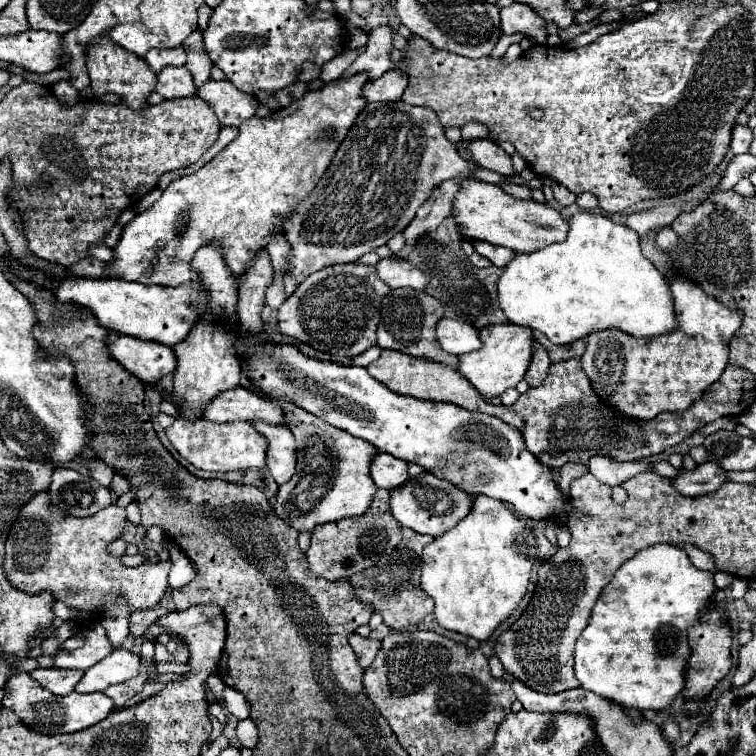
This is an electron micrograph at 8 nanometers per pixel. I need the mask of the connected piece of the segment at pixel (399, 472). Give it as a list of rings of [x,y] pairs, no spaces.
[[[376,453],[372,457],[370,473],[372,473],[374,483],[378,487],[386,487],[386,489],[394,489],[396,485],[404,485],[410,479],[408,463],[396,459],[396,457],[390,457],[386,453]]]

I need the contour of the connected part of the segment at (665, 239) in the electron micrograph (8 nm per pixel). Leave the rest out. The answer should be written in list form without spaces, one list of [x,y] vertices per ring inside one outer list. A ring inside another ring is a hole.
[[[664,227],[664,229],[660,229],[660,233],[656,237],[656,243],[658,243],[660,249],[672,249],[672,247],[678,245],[678,235],[672,229]]]

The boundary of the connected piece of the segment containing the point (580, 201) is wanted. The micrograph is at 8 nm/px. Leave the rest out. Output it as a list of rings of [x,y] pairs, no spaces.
[[[582,193],[582,195],[578,195],[576,205],[584,211],[594,211],[598,207],[598,199],[592,193]]]

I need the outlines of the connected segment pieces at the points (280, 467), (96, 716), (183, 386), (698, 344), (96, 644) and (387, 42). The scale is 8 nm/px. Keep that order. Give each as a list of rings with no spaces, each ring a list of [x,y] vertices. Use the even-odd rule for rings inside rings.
[[[264,421],[252,423],[258,433],[266,437],[266,465],[278,485],[284,485],[296,471],[296,445],[286,425],[266,425]]]
[[[16,671],[10,675],[4,687],[4,699],[2,705],[12,709],[30,729],[46,733],[46,735],[56,735],[56,733],[76,733],[82,731],[104,717],[108,717],[114,711],[114,701],[106,697],[104,693],[90,693],[90,695],[80,695],[80,693],[70,693],[66,697],[54,697],[50,691],[42,689],[38,681],[30,677],[26,671]]]
[[[212,241],[200,247],[192,259],[192,271],[200,277],[200,287],[208,293],[206,309],[198,315],[196,325],[188,333],[188,337],[174,345],[174,353],[178,359],[178,367],[174,373],[174,391],[172,395],[178,399],[180,417],[186,419],[200,419],[208,401],[212,401],[218,393],[226,389],[238,387],[240,381],[240,359],[236,357],[236,337],[232,327],[236,325],[236,311],[238,311],[238,279],[230,271],[224,261],[222,245]]]
[[[682,275],[670,281],[678,329],[662,337],[636,339],[618,329],[592,333],[586,339],[582,369],[598,397],[632,421],[650,421],[664,411],[686,411],[720,379],[728,365],[728,343],[742,325],[738,311],[726,309]]]
[[[90,623],[84,627],[84,645],[76,651],[60,651],[54,667],[62,669],[90,669],[100,659],[110,655],[114,649],[106,637],[106,631],[100,623]]]
[[[380,25],[370,33],[366,49],[358,55],[358,59],[346,69],[342,77],[350,77],[354,73],[366,71],[370,79],[382,77],[388,69],[394,69],[394,63],[390,61],[390,51],[392,47],[392,27],[390,25]]]

